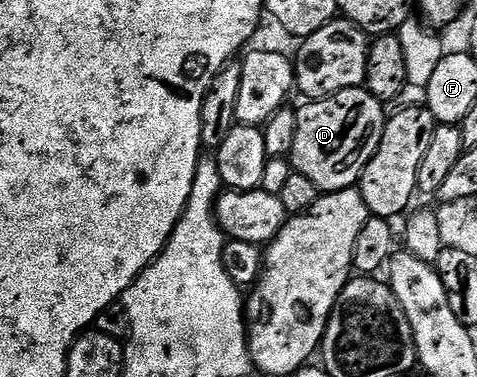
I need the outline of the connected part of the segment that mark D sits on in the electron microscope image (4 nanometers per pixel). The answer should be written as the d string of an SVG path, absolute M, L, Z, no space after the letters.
M355 87L332 95L329 99L308 101L303 105L305 107L299 108L296 116L296 136L294 137L294 149L290 156L293 168L299 174L310 177L310 181L314 181L314 185L324 193L356 187L370 157L374 157L374 153L382 141L386 122L385 104L372 96L364 87Z

